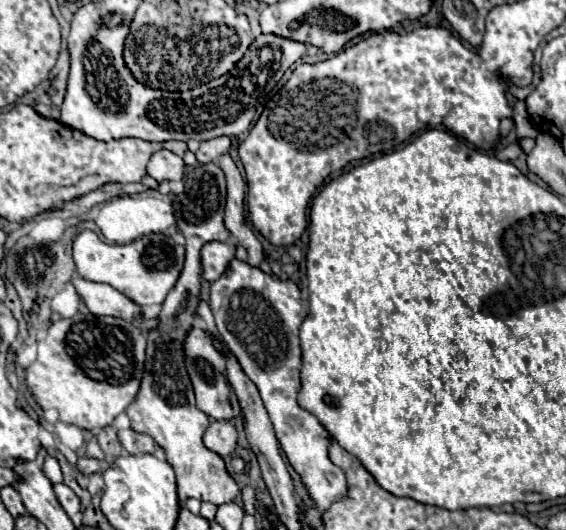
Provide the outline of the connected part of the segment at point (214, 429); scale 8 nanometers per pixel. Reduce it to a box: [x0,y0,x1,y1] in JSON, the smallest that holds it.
[202,421,236,457]

